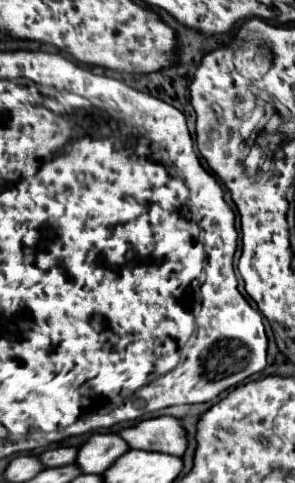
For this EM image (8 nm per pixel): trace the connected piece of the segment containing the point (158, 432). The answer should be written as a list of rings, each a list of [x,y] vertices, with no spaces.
[[[177,417],[145,419],[133,427],[123,429],[121,433],[123,439],[127,439],[127,443],[131,445],[131,449],[183,455],[189,445],[187,429]]]

